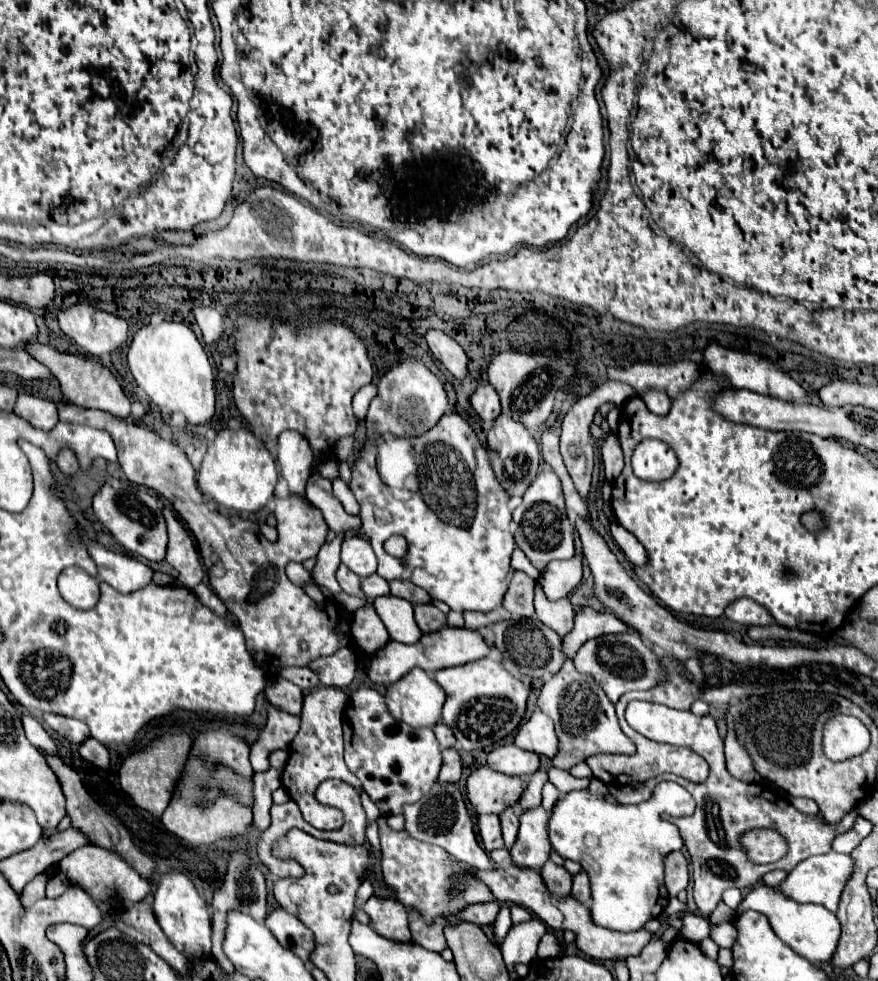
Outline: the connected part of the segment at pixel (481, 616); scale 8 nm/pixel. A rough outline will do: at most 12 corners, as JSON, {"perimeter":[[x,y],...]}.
{"perimeter":[[503,608],[463,612],[465,628],[479,630],[507,618]]}

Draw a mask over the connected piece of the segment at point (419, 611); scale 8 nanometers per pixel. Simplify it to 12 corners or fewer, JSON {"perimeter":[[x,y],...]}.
{"perimeter":[[417,604],[415,620],[421,632],[445,626],[445,614],[433,604]]}

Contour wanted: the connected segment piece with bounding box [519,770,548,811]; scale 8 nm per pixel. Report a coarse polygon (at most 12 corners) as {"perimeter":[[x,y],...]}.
{"perimeter":[[544,770],[531,776],[519,801],[522,810],[541,804],[548,776]]}

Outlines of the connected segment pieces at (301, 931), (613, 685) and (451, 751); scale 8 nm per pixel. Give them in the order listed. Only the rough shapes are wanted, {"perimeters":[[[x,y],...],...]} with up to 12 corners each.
{"perimeters":[[[283,908],[265,926],[301,960],[309,960],[313,932]],[[633,630],[587,640],[573,662],[611,702],[665,678]],[[443,750],[439,780],[455,784],[461,778],[461,756]]]}

